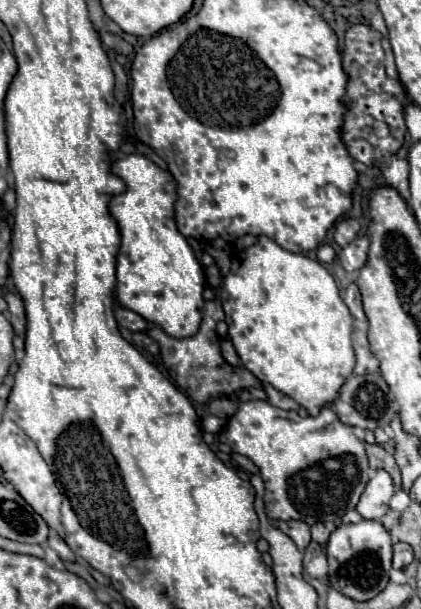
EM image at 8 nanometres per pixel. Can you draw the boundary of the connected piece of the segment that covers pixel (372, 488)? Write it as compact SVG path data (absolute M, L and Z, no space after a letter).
M376 471L376 475L368 481L356 511L364 517L364 519L372 519L372 521L380 521L384 517L384 513L388 511L388 501L394 495L394 487L392 487L392 479L386 471Z

